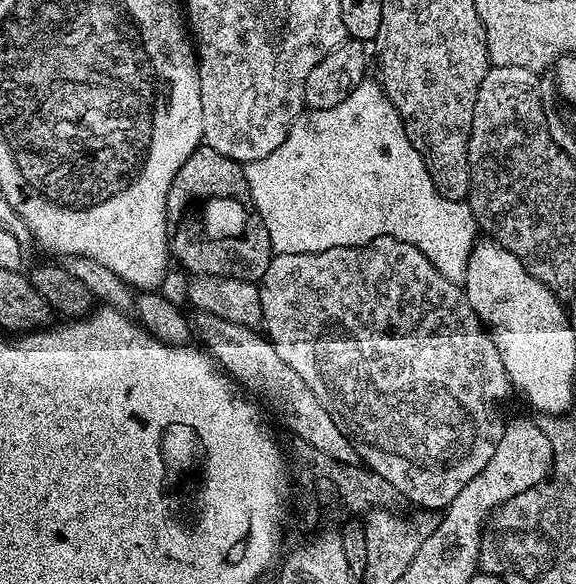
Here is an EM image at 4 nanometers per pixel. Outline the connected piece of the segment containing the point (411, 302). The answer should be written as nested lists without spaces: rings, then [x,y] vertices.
[[[380,236],[363,246],[345,246],[328,248],[324,252],[307,254],[274,254],[268,264],[268,272],[260,280],[260,304],[262,305],[262,326],[265,337],[270,339],[280,355],[280,360],[288,364],[300,375],[300,380],[316,392],[316,400],[328,408],[336,420],[340,432],[348,436],[352,448],[356,448],[359,459],[369,469],[388,480],[407,503],[415,502],[415,507],[426,512],[442,512],[456,496],[460,488],[472,480],[492,460],[496,444],[500,444],[504,429],[502,418],[502,401],[512,394],[510,377],[500,360],[500,352],[490,339],[490,332],[476,316],[472,304],[468,304],[465,289],[459,283],[448,280],[437,268],[412,244],[396,240],[392,236]]]

